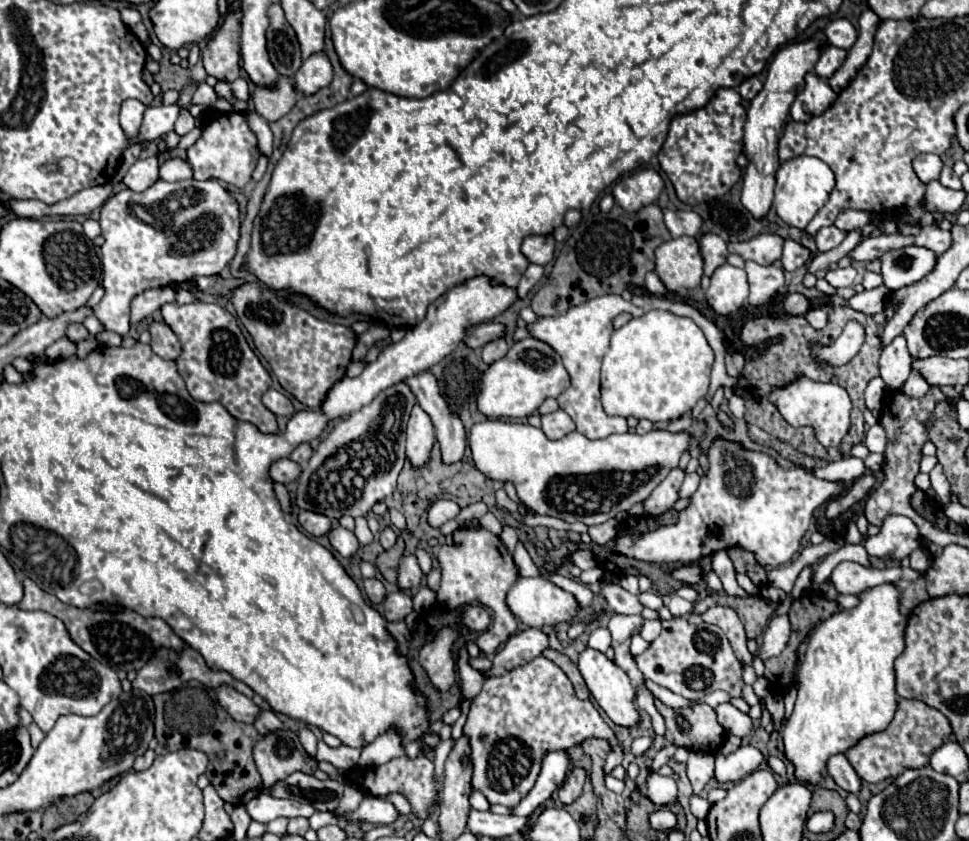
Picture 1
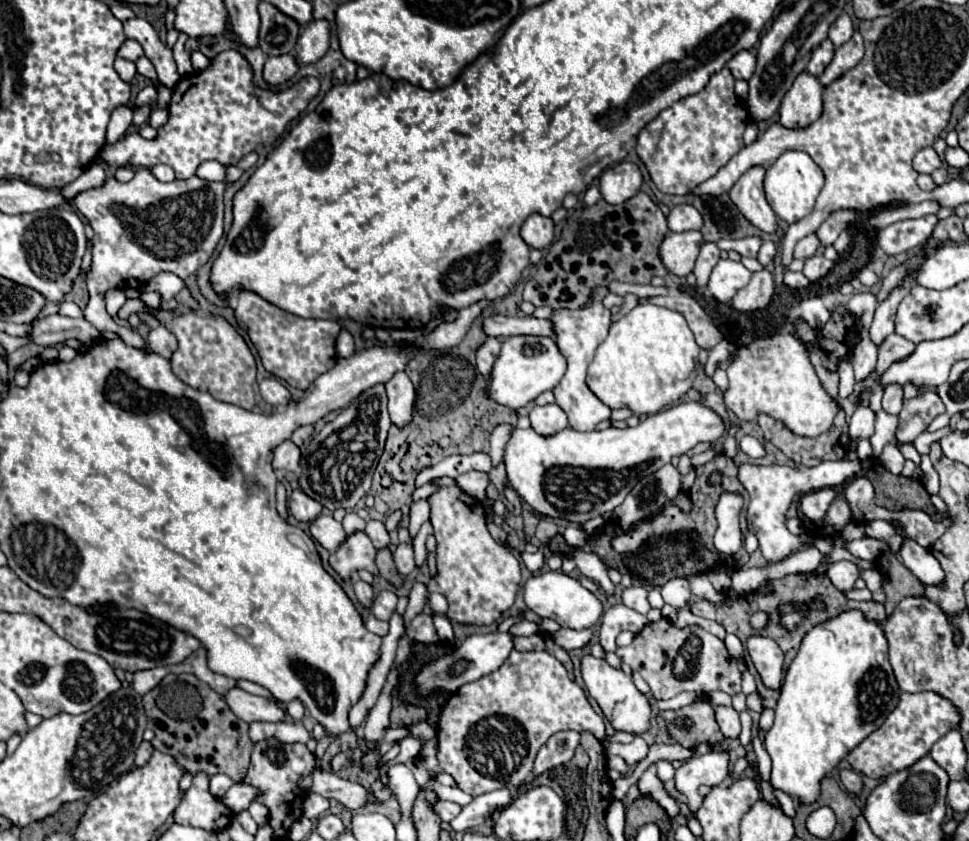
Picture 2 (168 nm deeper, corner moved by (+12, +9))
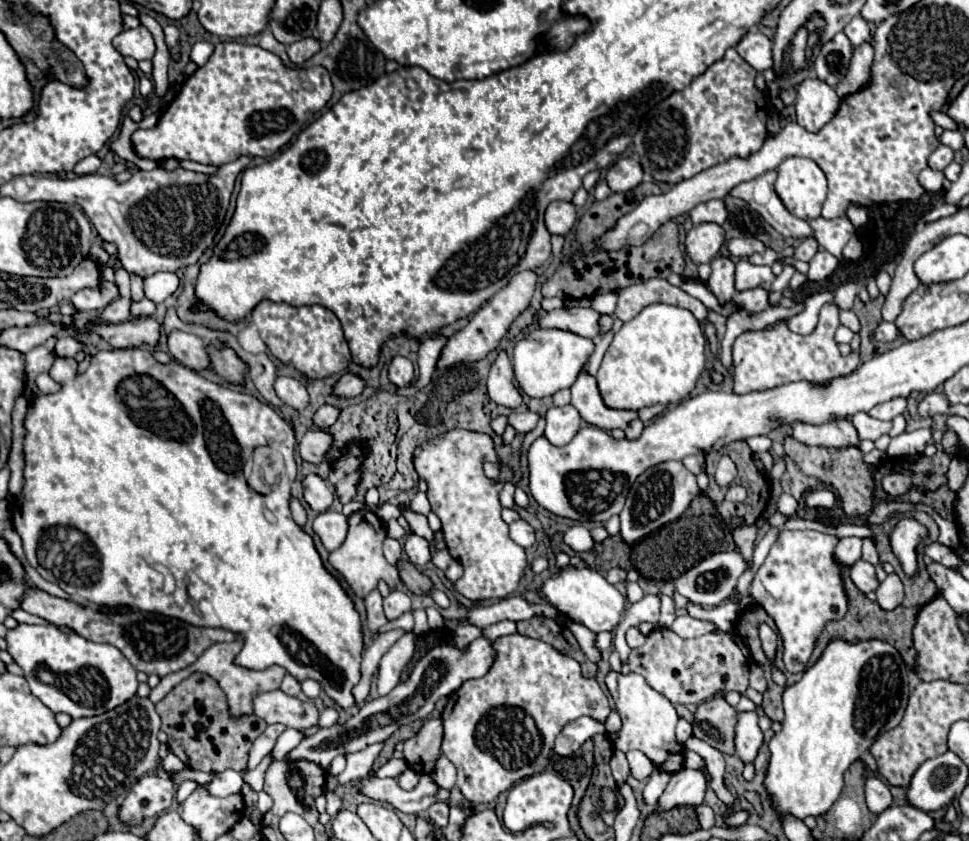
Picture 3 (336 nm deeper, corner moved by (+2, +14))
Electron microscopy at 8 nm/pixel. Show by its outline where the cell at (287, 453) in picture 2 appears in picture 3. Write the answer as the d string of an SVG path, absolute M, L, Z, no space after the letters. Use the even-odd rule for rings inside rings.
M307 430L299 438L299 454L305 462L313 464L323 462L329 448L331 448L331 436L323 430Z

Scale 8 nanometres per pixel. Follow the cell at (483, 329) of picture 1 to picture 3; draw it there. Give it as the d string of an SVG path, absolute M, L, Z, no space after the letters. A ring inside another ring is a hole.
M559 308L559 310L541 314L537 324L541 328L559 328L559 330L567 330L593 340L599 336L597 316L601 314L595 312L593 308Z

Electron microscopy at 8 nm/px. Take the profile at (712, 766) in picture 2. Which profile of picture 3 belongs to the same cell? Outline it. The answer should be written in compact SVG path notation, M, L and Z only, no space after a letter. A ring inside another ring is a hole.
M681 768L671 776L671 782L667 784L663 796L659 798L657 810L671 810L681 804L699 806L703 802L705 790L707 790L707 780L703 770Z

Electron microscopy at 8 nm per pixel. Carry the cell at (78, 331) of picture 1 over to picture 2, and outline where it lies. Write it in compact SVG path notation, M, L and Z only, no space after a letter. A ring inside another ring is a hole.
M49 315L43 319L33 319L31 331L27 337L31 343L41 345L41 347L61 345L67 339L77 339L85 347L91 347L93 343L99 341L99 331L83 317L73 319L73 317L63 317L63 315Z

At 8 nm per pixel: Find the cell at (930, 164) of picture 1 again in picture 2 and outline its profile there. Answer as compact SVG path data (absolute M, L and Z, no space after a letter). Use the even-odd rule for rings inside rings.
M933 147L921 149L921 151L915 155L915 159L913 159L913 169L915 169L917 173L933 173L933 171L939 169L939 167L945 167L945 165L943 165L941 157L935 153Z

